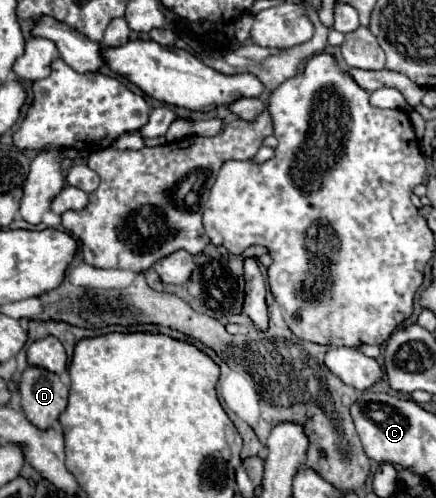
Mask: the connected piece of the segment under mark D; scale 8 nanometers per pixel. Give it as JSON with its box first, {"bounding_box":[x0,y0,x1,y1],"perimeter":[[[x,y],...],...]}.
{"bounding_box":[20,366,68,428],"perimeter":[[[28,366],[20,378],[22,410],[38,428],[50,428],[64,412],[68,402],[68,386],[40,366]]]}

